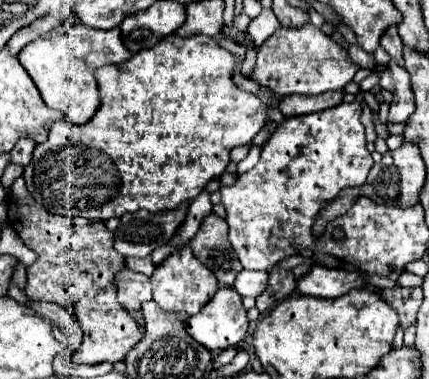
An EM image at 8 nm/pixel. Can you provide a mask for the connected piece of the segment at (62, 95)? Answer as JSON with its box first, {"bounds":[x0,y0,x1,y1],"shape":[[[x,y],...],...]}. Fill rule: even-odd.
{"bounds":[18,23,132,125],"shape":[[[64,23],[28,43],[18,53],[18,61],[34,79],[44,103],[50,109],[64,113],[66,121],[72,125],[88,123],[100,105],[94,71],[110,63],[122,63],[130,57],[132,53],[122,45],[120,27],[102,31],[86,27],[82,23]]]}

